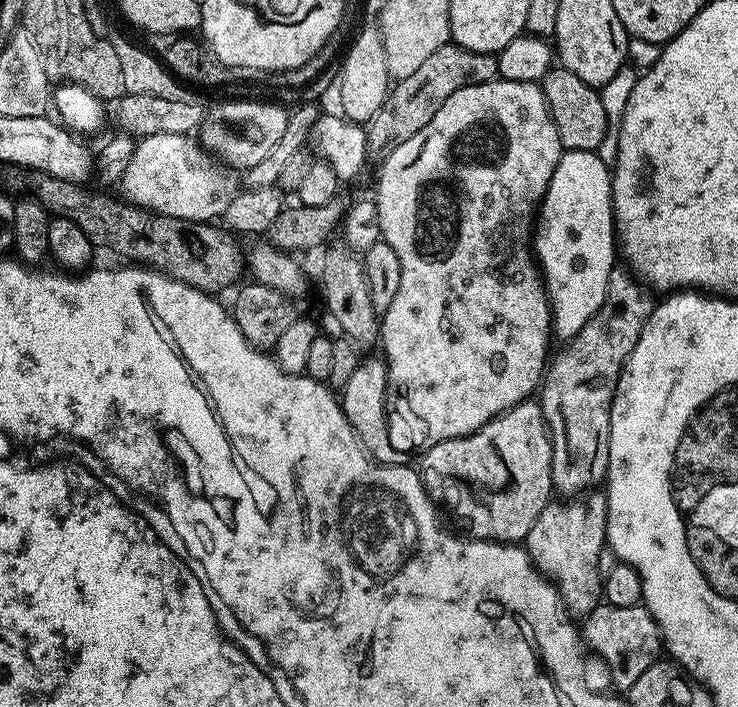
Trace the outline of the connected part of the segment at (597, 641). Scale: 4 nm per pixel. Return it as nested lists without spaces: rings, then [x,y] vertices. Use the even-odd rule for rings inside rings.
[[[601,602],[589,616],[583,617],[582,639],[591,651],[593,648],[612,667],[612,680],[620,690],[634,686],[634,682],[638,682],[645,670],[650,670],[662,652],[660,627],[648,609],[640,604],[614,606]]]

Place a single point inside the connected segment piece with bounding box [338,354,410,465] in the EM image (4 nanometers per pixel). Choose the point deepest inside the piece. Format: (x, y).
(364, 399)

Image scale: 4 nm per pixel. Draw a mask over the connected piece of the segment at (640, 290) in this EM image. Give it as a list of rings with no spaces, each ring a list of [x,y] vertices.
[[[627,267],[612,269],[604,304],[578,330],[573,340],[567,341],[560,353],[547,365],[542,387],[538,392],[538,403],[548,423],[548,434],[552,438],[552,487],[557,493],[571,498],[583,494],[593,486],[605,483],[608,475],[608,451],[610,450],[610,410],[618,386],[618,378],[628,356],[634,350],[638,338],[654,307],[653,289],[641,282]]]

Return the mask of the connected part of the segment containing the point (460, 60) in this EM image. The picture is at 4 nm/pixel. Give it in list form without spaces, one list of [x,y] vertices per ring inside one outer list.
[[[455,42],[434,50],[434,54],[426,58],[425,64],[414,70],[414,74],[410,74],[410,78],[402,78],[391,85],[384,105],[378,110],[378,114],[367,121],[369,157],[373,161],[376,159],[376,162],[382,162],[390,153],[398,150],[402,142],[414,138],[414,134],[418,134],[418,130],[422,130],[422,126],[426,126],[426,122],[430,122],[430,118],[434,118],[434,114],[442,110],[442,105],[446,103],[446,98],[450,98],[450,94],[466,86],[478,86],[497,79],[500,71],[496,59],[493,53],[466,50]]]

